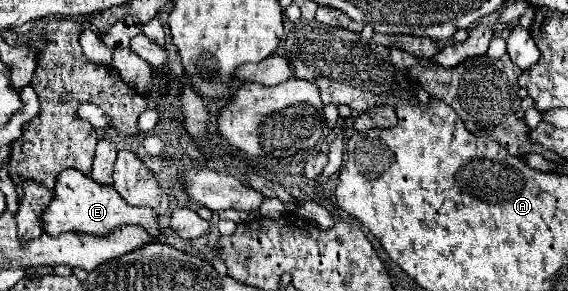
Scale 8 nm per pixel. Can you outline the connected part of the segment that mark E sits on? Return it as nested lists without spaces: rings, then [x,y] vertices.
[[[68,168],[58,176],[54,198],[48,210],[42,214],[42,220],[44,220],[46,234],[52,234],[52,236],[58,236],[62,232],[84,232],[84,234],[106,236],[114,228],[124,226],[124,224],[138,224],[152,238],[160,234],[158,214],[152,208],[132,208],[120,198],[120,194],[112,186],[102,186],[94,182],[90,176],[84,176],[82,172],[74,168]]]

